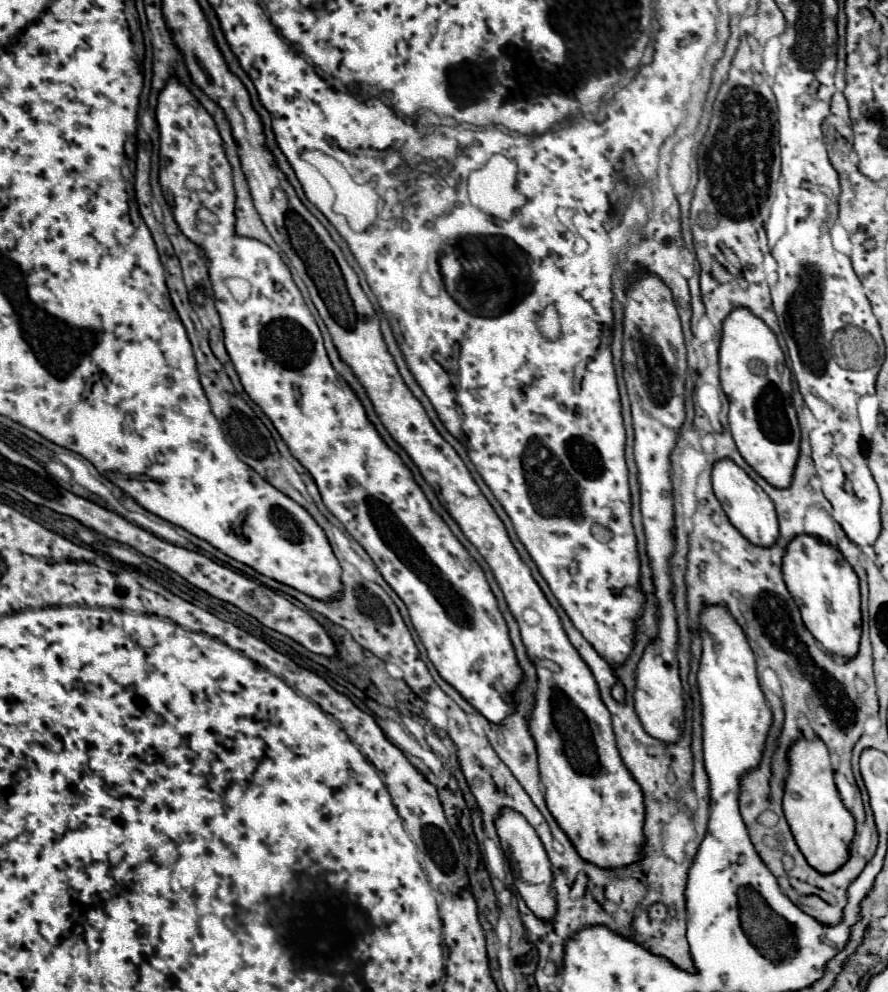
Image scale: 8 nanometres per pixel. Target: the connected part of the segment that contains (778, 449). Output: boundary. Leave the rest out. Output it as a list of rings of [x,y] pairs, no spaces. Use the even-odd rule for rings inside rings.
[[[745,308],[733,310],[723,322],[719,368],[721,386],[729,398],[729,426],[737,450],[741,452],[745,462],[773,488],[789,488],[799,458],[799,424],[791,402],[791,372],[785,366],[785,356],[777,344],[775,334],[767,328],[767,324],[763,324],[763,320],[759,320]]]

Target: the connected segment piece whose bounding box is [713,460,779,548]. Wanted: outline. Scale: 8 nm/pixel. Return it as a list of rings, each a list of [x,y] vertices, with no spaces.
[[[719,460],[713,466],[713,490],[717,500],[721,502],[729,522],[755,546],[761,548],[771,548],[775,546],[779,538],[779,524],[777,524],[777,514],[775,506],[771,504],[771,498],[731,460]]]

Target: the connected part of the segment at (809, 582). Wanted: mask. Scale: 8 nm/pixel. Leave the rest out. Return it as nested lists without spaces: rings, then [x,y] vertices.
[[[797,536],[787,546],[783,558],[785,584],[799,606],[807,630],[819,640],[829,656],[851,660],[859,654],[861,640],[861,610],[859,610],[859,580],[843,554],[833,546],[811,538]]]

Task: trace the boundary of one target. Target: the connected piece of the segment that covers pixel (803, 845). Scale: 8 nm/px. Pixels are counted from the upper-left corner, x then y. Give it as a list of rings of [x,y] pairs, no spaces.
[[[801,738],[789,750],[789,776],[785,782],[783,812],[795,836],[795,842],[819,874],[833,874],[849,860],[849,846],[855,838],[855,820],[843,806],[837,786],[833,782],[833,768],[825,744],[815,738],[813,742]]]

